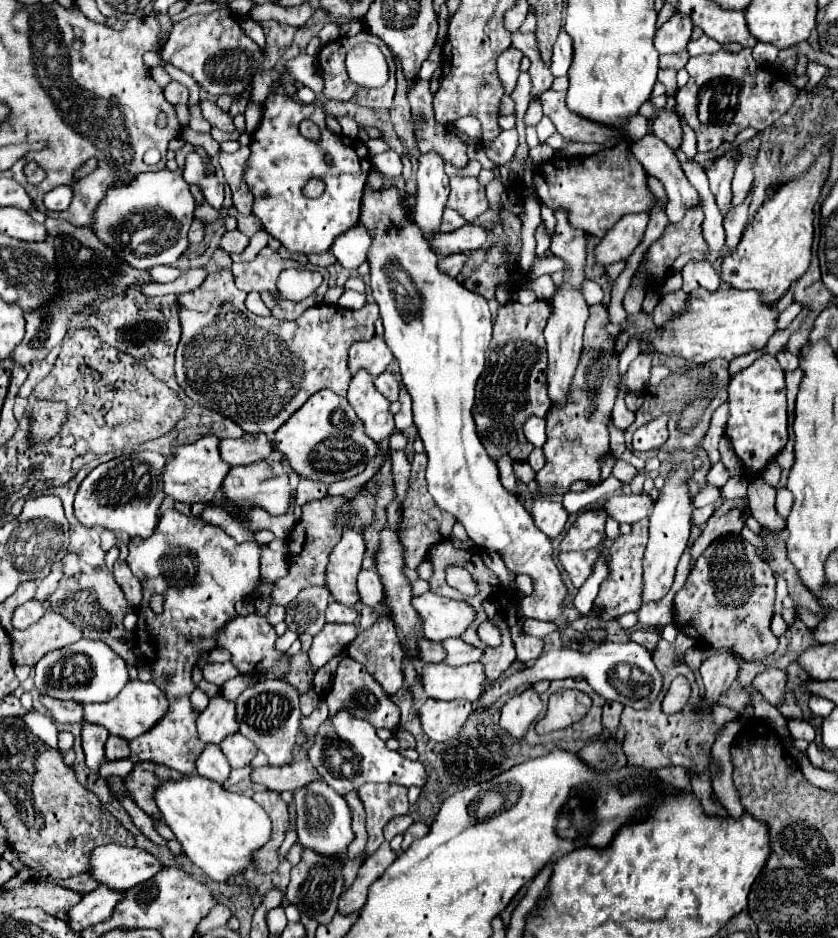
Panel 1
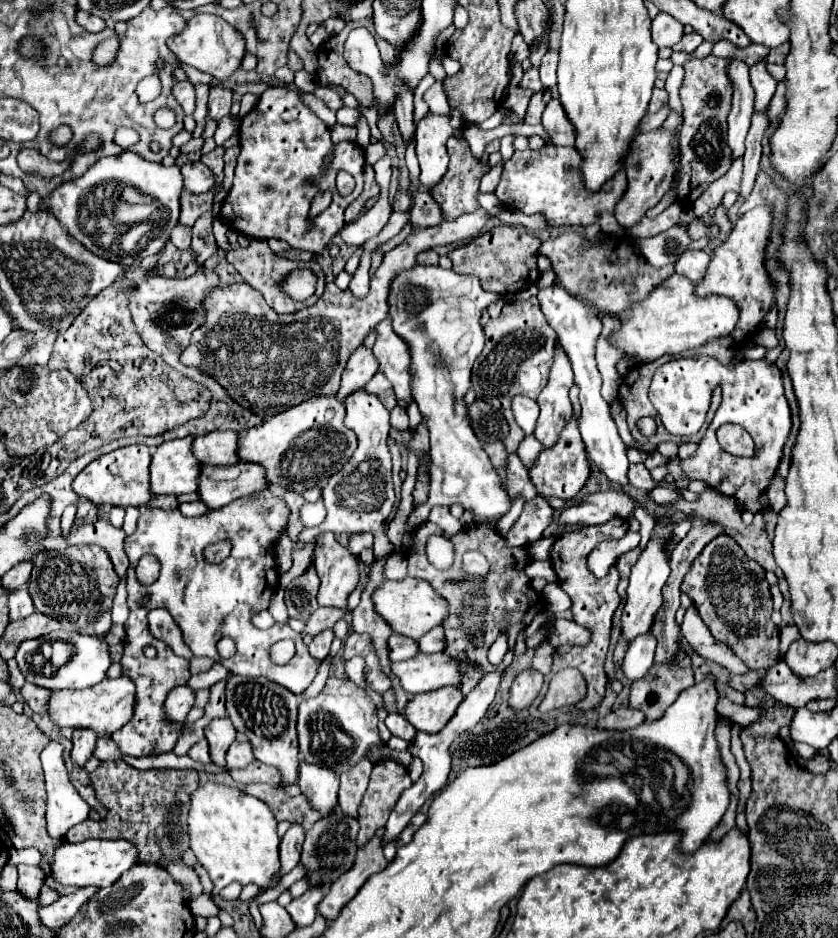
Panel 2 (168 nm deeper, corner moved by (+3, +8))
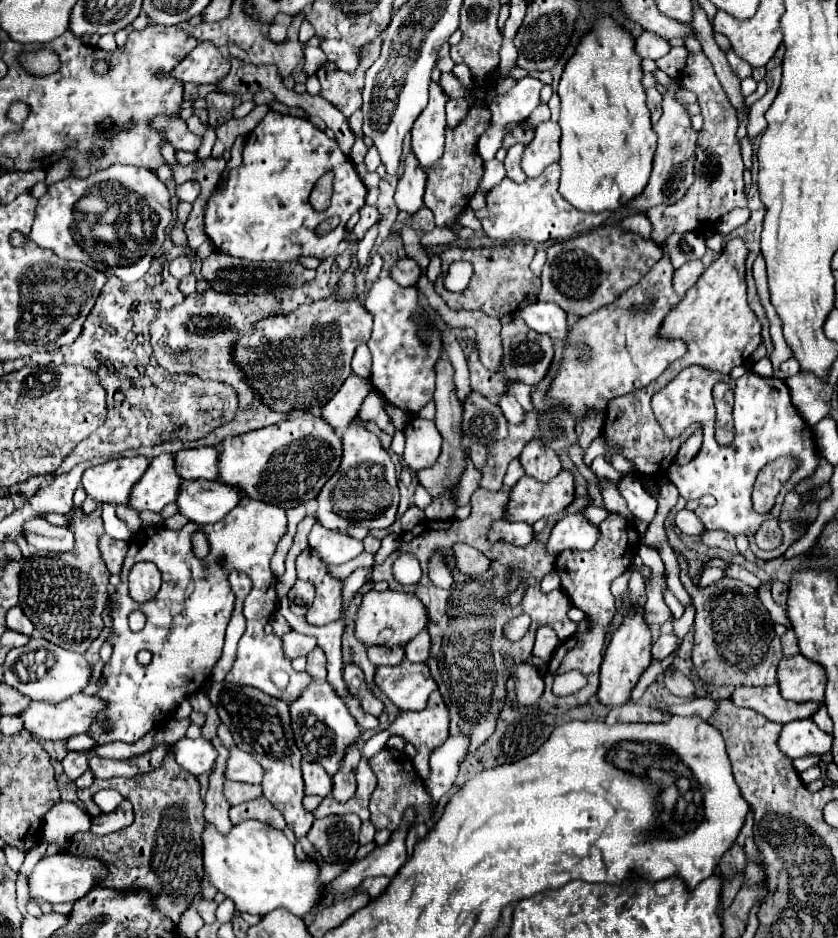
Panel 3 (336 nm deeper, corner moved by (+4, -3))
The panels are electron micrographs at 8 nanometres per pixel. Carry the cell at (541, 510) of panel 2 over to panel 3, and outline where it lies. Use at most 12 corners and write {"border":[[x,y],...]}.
{"border":[[496,520],[488,540],[526,546],[534,538],[532,526]]}

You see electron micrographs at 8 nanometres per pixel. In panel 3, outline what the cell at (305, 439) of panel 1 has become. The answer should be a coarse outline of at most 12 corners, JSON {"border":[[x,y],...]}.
{"border":[[300,414],[226,438],[218,480],[294,508],[340,466],[342,442]]}

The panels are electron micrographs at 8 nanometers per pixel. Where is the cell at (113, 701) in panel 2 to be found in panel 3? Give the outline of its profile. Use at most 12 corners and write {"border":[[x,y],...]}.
{"border":[[96,696],[32,702],[18,714],[40,740],[88,732],[104,710]]}

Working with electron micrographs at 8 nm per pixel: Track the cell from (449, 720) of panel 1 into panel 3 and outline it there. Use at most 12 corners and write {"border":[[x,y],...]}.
{"border":[[440,692],[420,712],[402,712],[371,737],[371,758],[398,735],[416,746],[416,772],[430,774],[432,754],[448,738],[448,708]]}

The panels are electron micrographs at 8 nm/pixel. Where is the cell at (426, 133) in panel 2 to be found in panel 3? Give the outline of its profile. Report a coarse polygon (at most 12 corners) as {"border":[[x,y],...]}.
{"border":[[430,84],[430,102],[412,126],[412,150],[422,166],[444,150],[448,96]]}

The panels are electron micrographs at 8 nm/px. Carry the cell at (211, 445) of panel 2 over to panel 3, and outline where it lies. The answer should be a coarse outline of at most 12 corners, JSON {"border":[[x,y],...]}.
{"border":[[216,448],[174,454],[182,480],[216,480]]}

